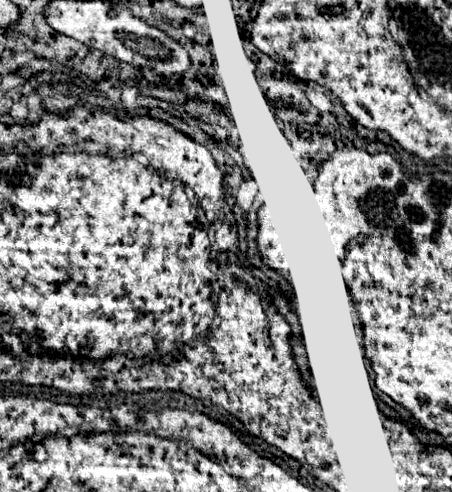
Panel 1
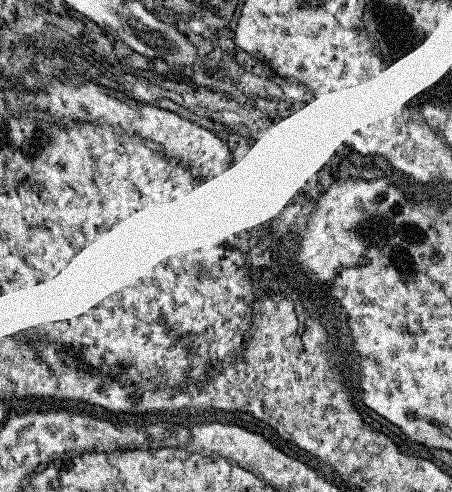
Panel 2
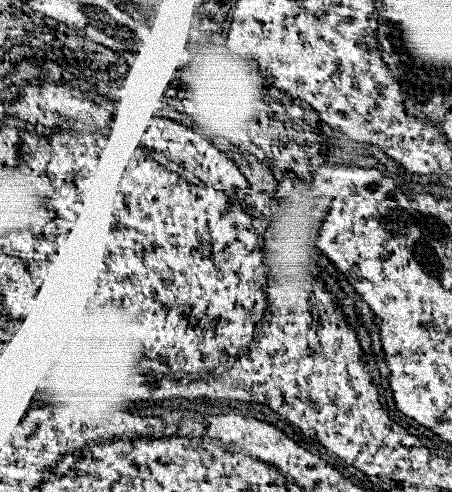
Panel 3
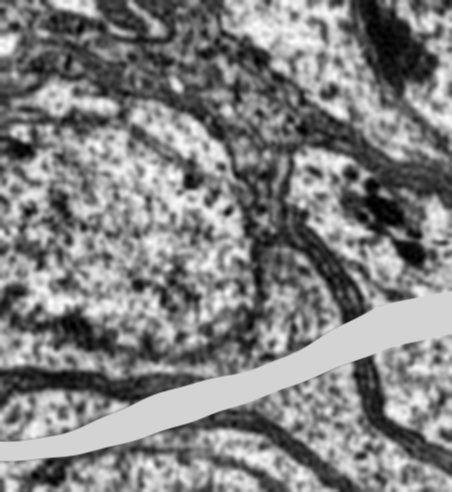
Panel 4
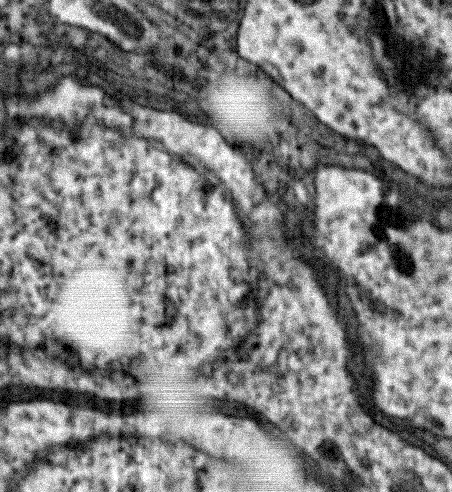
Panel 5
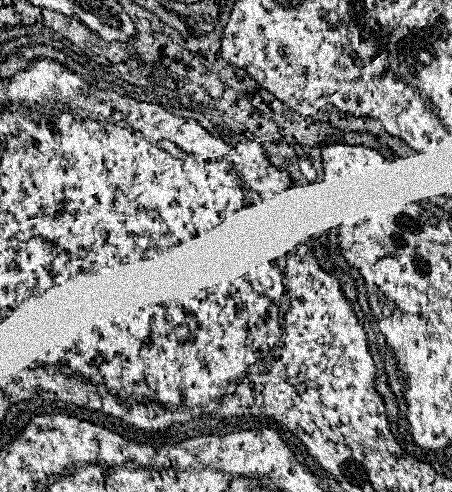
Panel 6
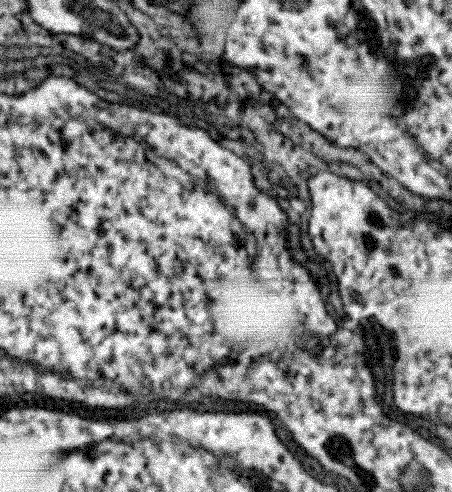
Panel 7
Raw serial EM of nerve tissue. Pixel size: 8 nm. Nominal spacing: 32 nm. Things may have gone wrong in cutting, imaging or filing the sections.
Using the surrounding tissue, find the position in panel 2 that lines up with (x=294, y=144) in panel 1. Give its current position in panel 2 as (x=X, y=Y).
(x=262, y=128)

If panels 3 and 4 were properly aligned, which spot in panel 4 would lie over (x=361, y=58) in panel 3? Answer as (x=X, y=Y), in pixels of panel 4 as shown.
(x=343, y=38)

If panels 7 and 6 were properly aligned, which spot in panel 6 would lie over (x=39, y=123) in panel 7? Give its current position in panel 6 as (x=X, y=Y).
(x=28, y=107)

